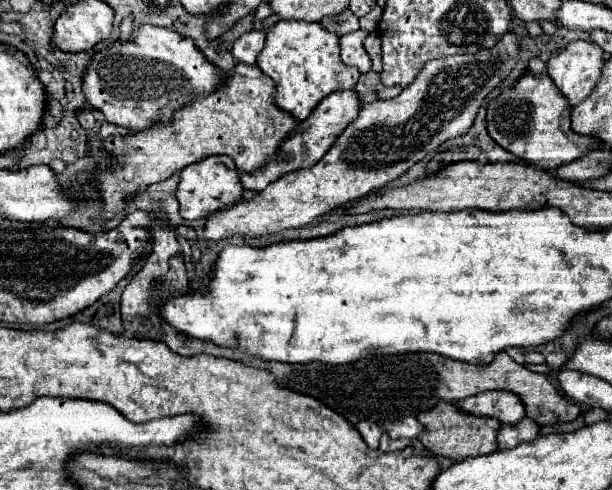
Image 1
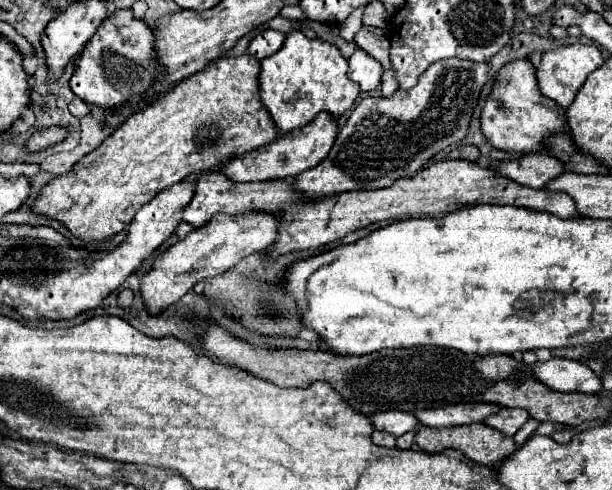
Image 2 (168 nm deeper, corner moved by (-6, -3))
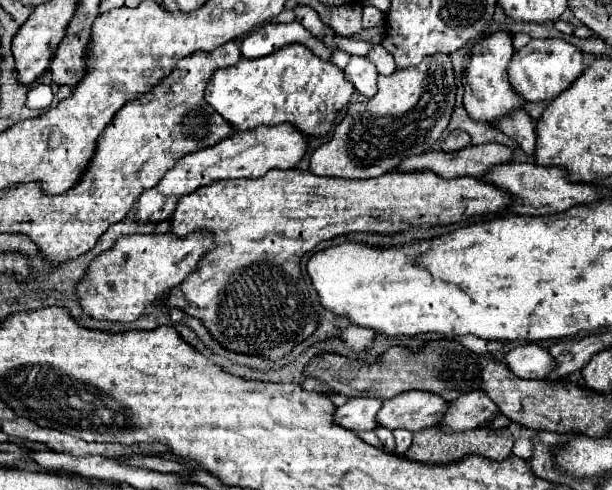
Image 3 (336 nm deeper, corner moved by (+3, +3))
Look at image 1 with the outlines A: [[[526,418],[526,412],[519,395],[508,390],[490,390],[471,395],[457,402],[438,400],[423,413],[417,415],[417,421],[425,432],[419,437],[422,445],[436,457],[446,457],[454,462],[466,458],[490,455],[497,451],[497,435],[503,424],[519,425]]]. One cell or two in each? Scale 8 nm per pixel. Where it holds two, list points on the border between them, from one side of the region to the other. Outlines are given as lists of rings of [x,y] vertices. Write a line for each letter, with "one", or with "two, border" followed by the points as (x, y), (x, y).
A: two, border (457, 402), (463, 410), (474, 414), (493, 416), (503, 423)

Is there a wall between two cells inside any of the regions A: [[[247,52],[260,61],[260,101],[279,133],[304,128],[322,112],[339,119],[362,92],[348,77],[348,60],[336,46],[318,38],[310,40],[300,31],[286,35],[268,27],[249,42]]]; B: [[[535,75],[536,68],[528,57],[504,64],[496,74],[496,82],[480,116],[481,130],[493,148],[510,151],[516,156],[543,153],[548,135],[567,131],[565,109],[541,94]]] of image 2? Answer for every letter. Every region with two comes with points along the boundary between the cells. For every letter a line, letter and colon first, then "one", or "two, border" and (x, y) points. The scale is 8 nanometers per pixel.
A: two, border (287, 35), (276, 51), (260, 61)
B: one

